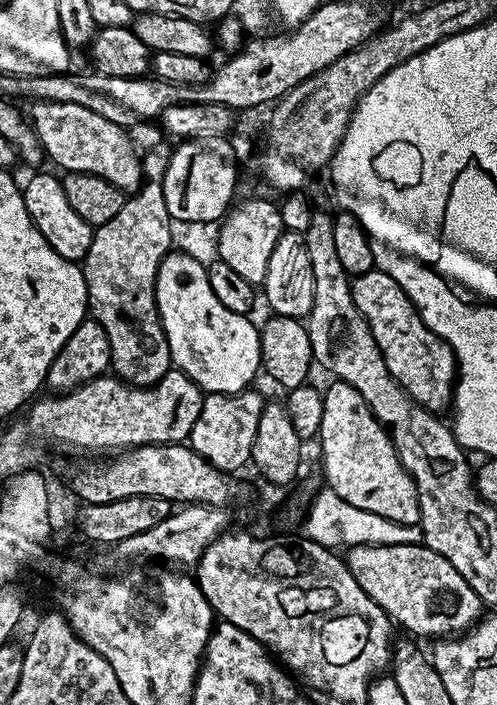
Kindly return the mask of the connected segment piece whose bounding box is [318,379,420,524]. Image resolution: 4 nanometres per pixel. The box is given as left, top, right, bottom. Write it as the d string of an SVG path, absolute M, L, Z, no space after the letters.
M338 379L331 381L328 389L323 389L324 405L322 406L322 420L318 435L320 442L320 460L324 463L323 483L338 494L350 506L358 506L358 510L370 510L370 514L382 514L382 518L390 518L390 522L399 524L419 524L418 494L410 474L402 466L398 454L392 445L383 426L372 417L372 411L366 406L362 394L354 390L346 382Z

